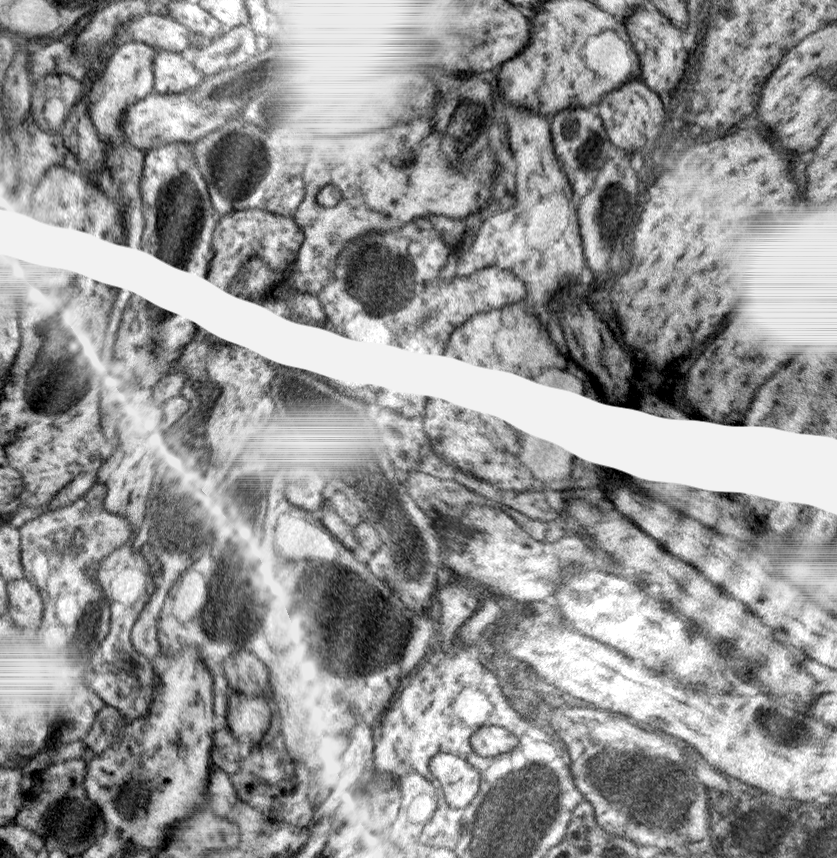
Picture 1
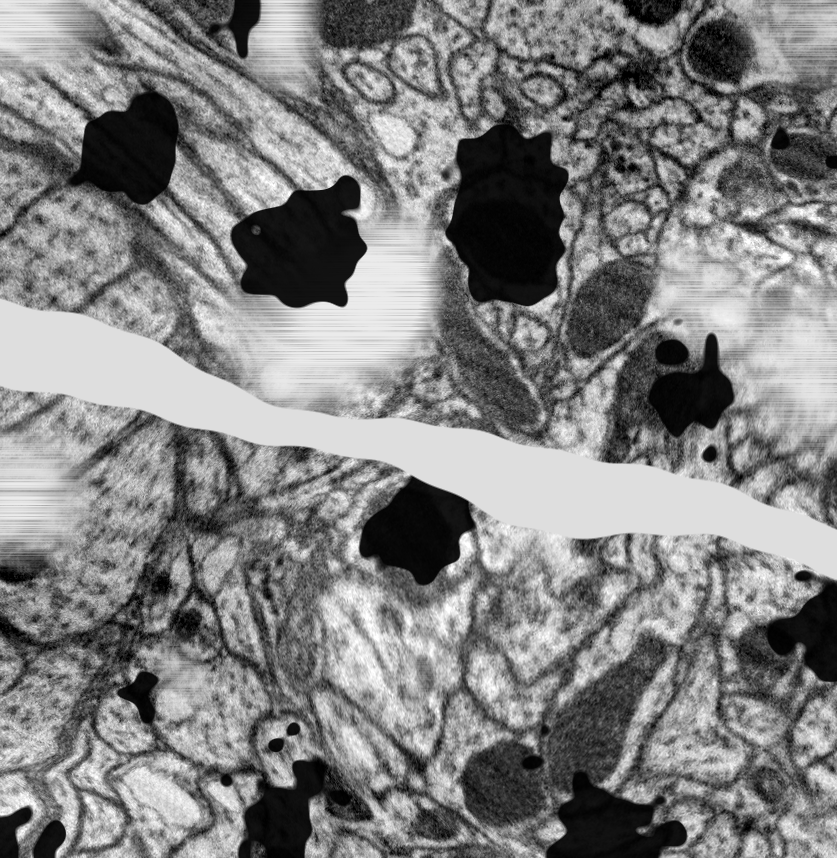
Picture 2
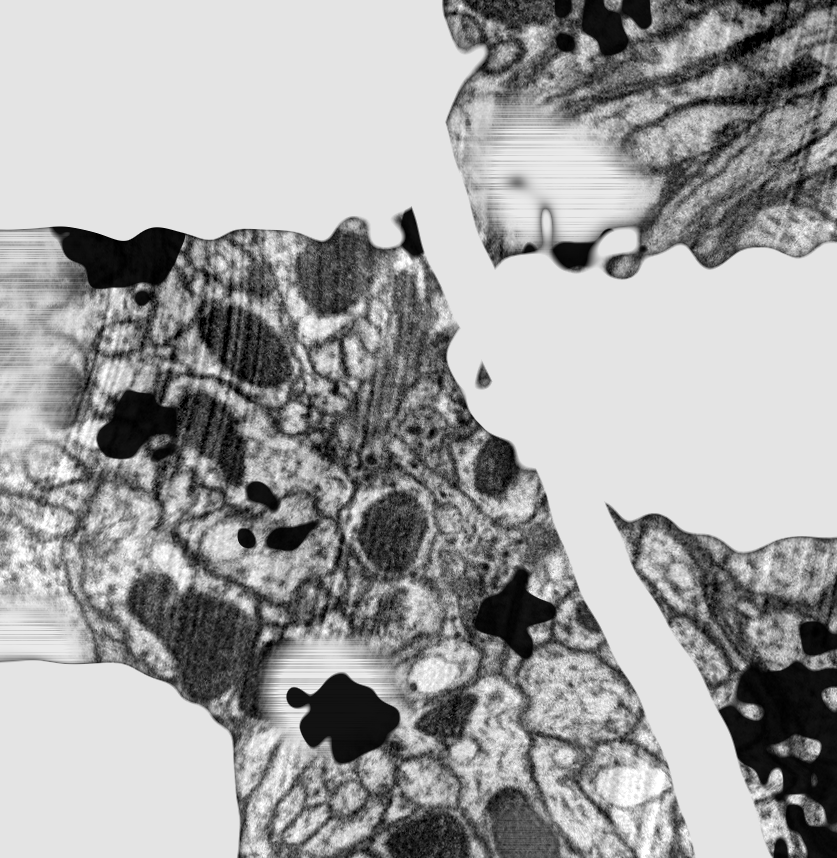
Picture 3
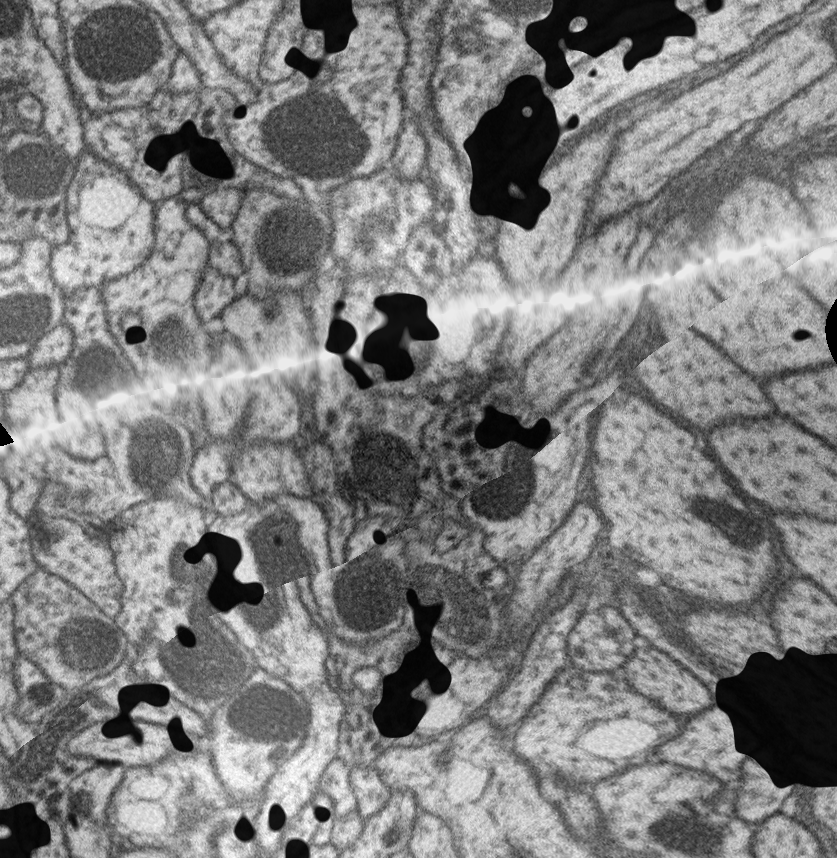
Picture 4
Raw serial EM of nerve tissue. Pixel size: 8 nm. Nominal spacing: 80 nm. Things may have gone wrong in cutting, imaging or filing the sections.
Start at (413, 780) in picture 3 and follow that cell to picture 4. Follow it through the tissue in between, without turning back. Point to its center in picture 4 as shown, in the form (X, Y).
(428, 841)

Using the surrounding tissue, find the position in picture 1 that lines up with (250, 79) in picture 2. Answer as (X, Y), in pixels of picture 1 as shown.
(617, 709)

